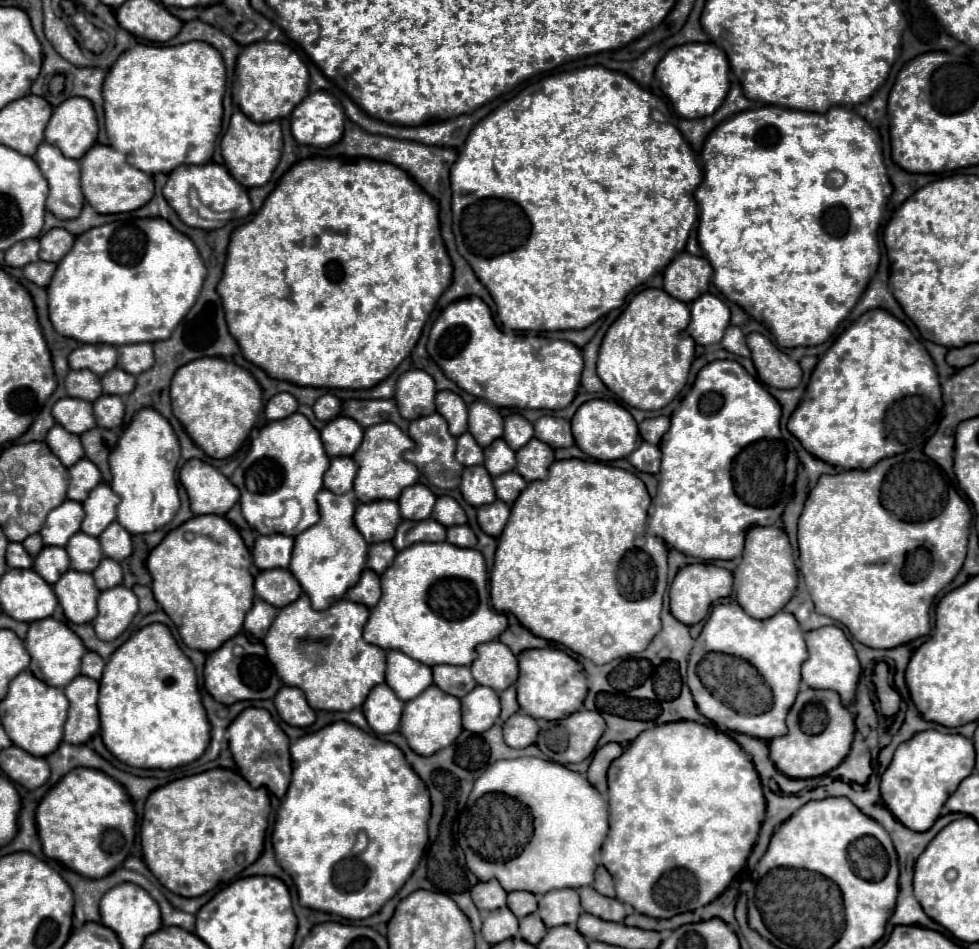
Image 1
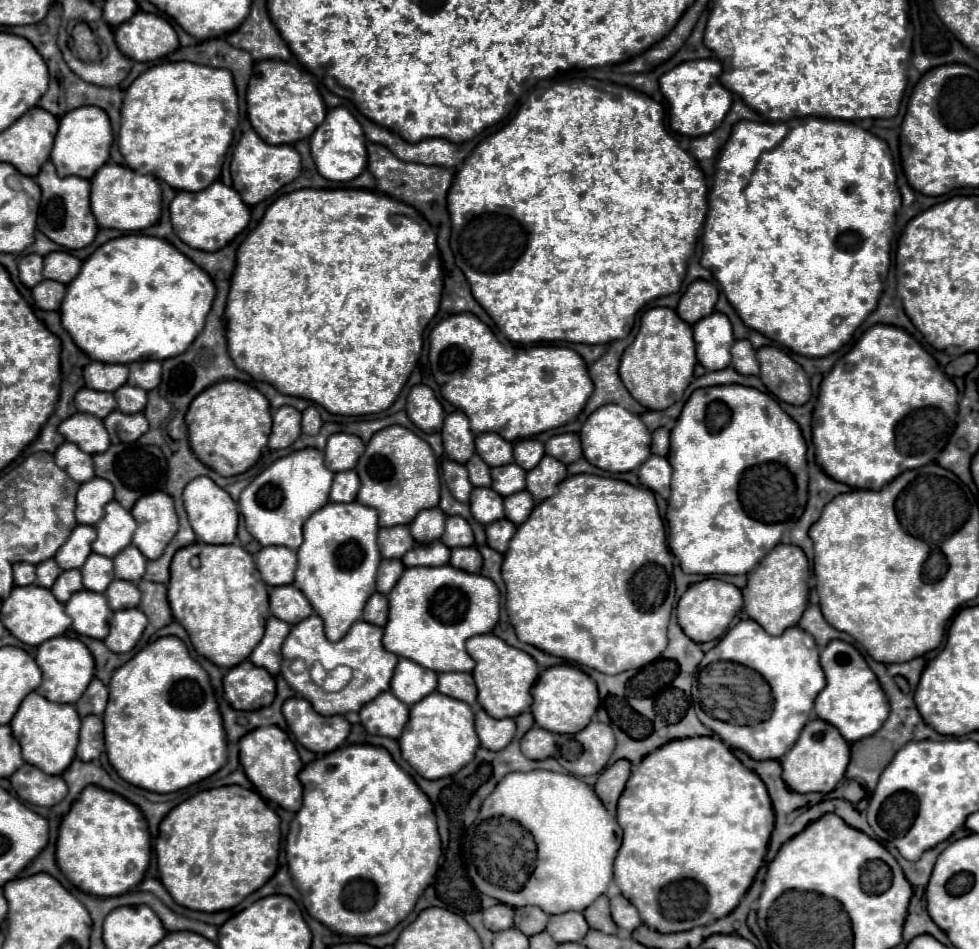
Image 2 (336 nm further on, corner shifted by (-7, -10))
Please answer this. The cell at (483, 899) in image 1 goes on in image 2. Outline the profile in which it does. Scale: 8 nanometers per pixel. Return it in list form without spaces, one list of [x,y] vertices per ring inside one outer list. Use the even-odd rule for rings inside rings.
[[[497,903],[483,911],[483,923],[491,931],[505,931],[505,929],[513,927],[513,915],[515,915],[513,907]]]

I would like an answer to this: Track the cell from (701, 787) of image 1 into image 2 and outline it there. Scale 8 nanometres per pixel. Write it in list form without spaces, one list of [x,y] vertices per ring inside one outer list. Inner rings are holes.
[[[700,736],[669,741],[667,745],[659,747],[657,751],[653,751],[639,763],[639,767],[631,773],[631,779],[627,781],[627,787],[619,799],[617,821],[623,829],[623,843],[615,857],[615,883],[619,885],[623,897],[627,897],[639,909],[641,921],[647,927],[651,927],[659,933],[677,933],[677,931],[689,931],[693,927],[717,921],[717,919],[729,915],[739,905],[739,901],[751,887],[759,867],[764,864],[775,815],[773,815],[771,799],[769,799],[767,789],[765,789],[763,781],[759,779],[759,775],[755,771],[747,769],[718,736]]]

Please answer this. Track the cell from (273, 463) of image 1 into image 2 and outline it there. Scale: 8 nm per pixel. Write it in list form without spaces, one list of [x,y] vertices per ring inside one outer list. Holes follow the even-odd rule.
[[[307,447],[277,459],[259,477],[255,477],[239,497],[239,511],[245,519],[247,531],[261,545],[283,545],[297,549],[303,543],[301,527],[305,519],[329,501],[331,481],[333,473],[325,467],[323,451],[319,449]]]

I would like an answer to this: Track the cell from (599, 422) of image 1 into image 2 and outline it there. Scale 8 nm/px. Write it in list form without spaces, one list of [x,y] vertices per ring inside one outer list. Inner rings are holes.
[[[609,403],[599,407],[581,427],[581,445],[585,459],[609,473],[627,473],[637,469],[651,455],[651,433],[639,415],[623,409],[621,405]]]

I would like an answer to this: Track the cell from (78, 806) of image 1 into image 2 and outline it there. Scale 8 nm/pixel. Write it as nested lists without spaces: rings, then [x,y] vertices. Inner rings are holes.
[[[89,785],[61,821],[55,855],[63,875],[81,891],[97,897],[123,895],[141,883],[151,861],[147,819],[125,797]]]

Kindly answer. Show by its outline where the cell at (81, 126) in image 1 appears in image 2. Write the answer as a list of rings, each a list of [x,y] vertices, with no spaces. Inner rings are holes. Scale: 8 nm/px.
[[[95,107],[73,109],[59,121],[59,131],[55,135],[55,145],[51,151],[51,163],[55,165],[59,177],[77,175],[83,179],[91,179],[95,171],[107,163],[111,143],[113,143],[113,131],[109,117],[103,109]]]

